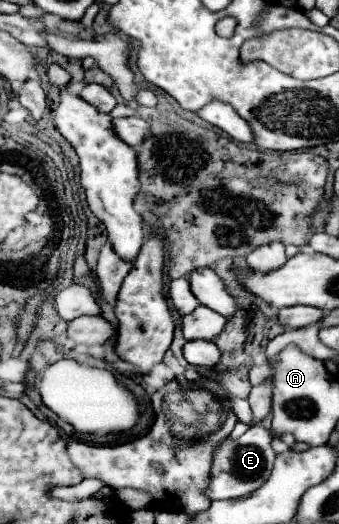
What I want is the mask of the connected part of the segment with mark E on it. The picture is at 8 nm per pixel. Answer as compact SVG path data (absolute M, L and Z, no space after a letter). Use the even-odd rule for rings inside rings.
M252 425L236 441L226 439L214 455L212 473L210 473L212 483L208 489L208 497L210 499L234 499L234 497L246 497L252 491L256 491L270 477L270 471L274 465L276 453L272 451L270 441L272 441L272 433L260 425Z

